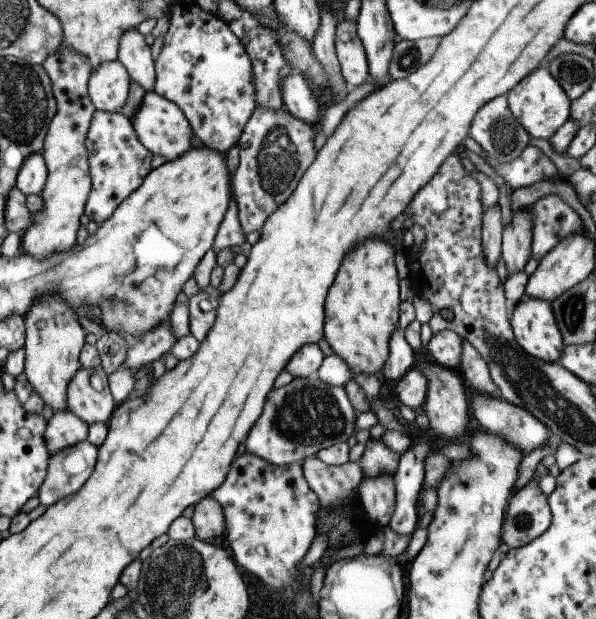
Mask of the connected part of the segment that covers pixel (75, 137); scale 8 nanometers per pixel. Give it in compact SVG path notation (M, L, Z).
M61 44L40 65L49 77L56 111L48 122L39 152L47 173L44 187L39 194L42 207L30 214L29 224L20 234L21 252L39 260L51 253L68 251L75 245L79 216L84 214L84 204L90 191L88 154L84 140L90 118L95 112L86 91L92 68L85 55Z

